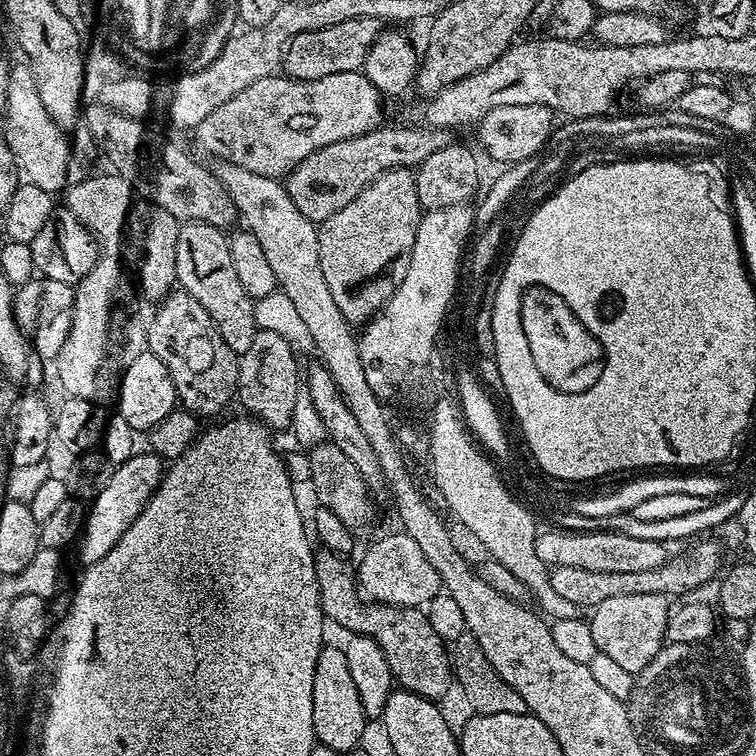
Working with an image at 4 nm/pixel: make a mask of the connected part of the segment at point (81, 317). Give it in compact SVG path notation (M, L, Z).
M97 259L90 274L86 274L80 279L79 284L75 285L76 297L70 334L66 334L66 342L62 342L62 350L58 350L54 361L56 380L65 388L68 396L86 398L101 406L107 405L107 400L117 395L120 379L130 366L130 362L134 362L134 358L146 351L146 328L142 320L140 324L139 318L136 317L138 292L125 265L119 259L116 260Z

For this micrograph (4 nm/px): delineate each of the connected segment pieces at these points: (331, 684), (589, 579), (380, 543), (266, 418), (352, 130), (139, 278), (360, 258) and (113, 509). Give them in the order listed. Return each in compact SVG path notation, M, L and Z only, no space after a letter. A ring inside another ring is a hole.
M343 647L320 649L314 666L314 734L323 747L345 754L361 743L366 717L350 675Z
M696 544L685 556L677 560L669 559L660 568L654 570L633 570L630 574L606 574L606 570L581 570L580 567L553 567L550 572L552 589L562 598L574 602L582 610L597 608L606 598L618 598L622 594L658 594L675 598L683 592L692 592L700 588L716 572L716 548L712 544Z
M396 530L393 536L384 536L376 540L364 552L360 568L355 569L358 591L363 599L378 604L392 604L395 608L423 609L436 596L441 595L438 570L430 566L426 554L402 530Z
M260 328L254 334L254 342L250 342L245 352L239 353L240 369L238 370L238 386L236 396L245 413L255 418L269 430L276 428L291 429L294 418L294 402L298 402L298 394L302 390L302 368L296 361L297 353L282 338L282 334L274 334L274 330Z
M363 71L347 72L346 74L326 74L317 80L293 80L287 74L275 74L258 79L256 82L250 83L241 93L234 95L228 102L222 102L222 106L218 106L213 112L208 112L206 118L202 118L200 125L194 129L194 136L196 140L209 152L210 155L216 156L217 161L225 160L234 166L242 166L242 170L250 170L259 176L275 176L277 178L287 177L288 174L295 170L295 168L315 151L322 150L323 147L330 146L334 142L342 142L343 139L357 138L358 135L364 135L367 132L374 131L381 127L382 120L380 120L380 103L382 97L380 92L374 87L370 86L370 78L366 78Z
M151 202L133 203L128 212L128 220L124 224L122 241L124 240L124 256L122 260L130 269L138 292L153 302L159 302L167 298L169 292L177 287L176 283L176 259L178 258L178 234L181 221L174 218L162 206Z
M398 168L390 169L370 182L352 202L346 203L346 206L319 225L318 258L322 258L322 275L326 278L326 286L330 286L334 306L342 310L349 324L367 324L396 293L398 286L402 286L402 278L406 278L406 270L410 270L410 258L421 215L413 169Z
M151 450L137 451L135 456L113 467L110 482L106 482L102 494L95 496L86 508L84 530L78 541L81 565L97 564L102 558L106 558L106 554L110 554L110 550L114 550L118 538L122 538L122 534L130 530L134 518L138 518L146 502L150 502L165 471L161 457Z

